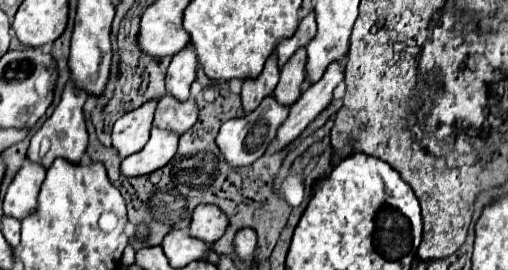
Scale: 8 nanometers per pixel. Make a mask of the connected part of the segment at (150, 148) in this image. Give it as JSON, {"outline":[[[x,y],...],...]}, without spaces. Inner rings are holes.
{"outline":[[[153,128],[151,138],[145,144],[145,148],[139,150],[137,154],[127,156],[121,162],[121,172],[125,176],[143,176],[143,174],[151,174],[159,170],[175,156],[177,140],[179,136],[175,132]]]}

